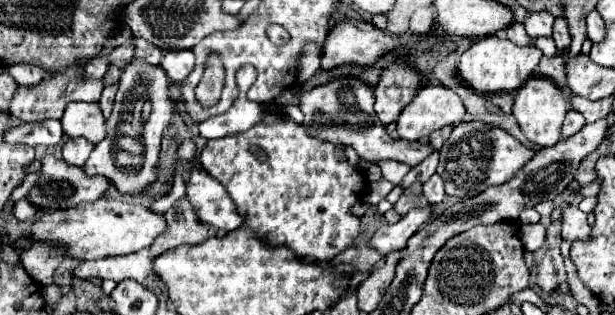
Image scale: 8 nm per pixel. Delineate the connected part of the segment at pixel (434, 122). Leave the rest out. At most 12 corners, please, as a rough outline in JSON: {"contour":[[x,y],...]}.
{"contour":[[426,85],[402,109],[400,139],[418,141],[462,123],[464,103]]}

